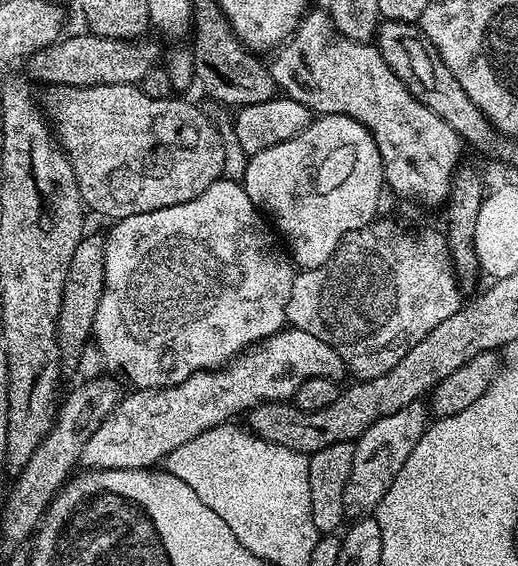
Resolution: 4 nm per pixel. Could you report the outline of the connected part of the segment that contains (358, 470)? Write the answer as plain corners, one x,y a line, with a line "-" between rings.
415,400
409,406
401,406
397,414
389,414
389,418
381,418
381,422
373,422
365,434
354,441
353,471
345,482
344,517
352,521
370,517
376,506
385,498
385,490
397,478
397,470
405,466
405,458
413,454
413,446
423,437
423,431
429,423
429,408
423,400

